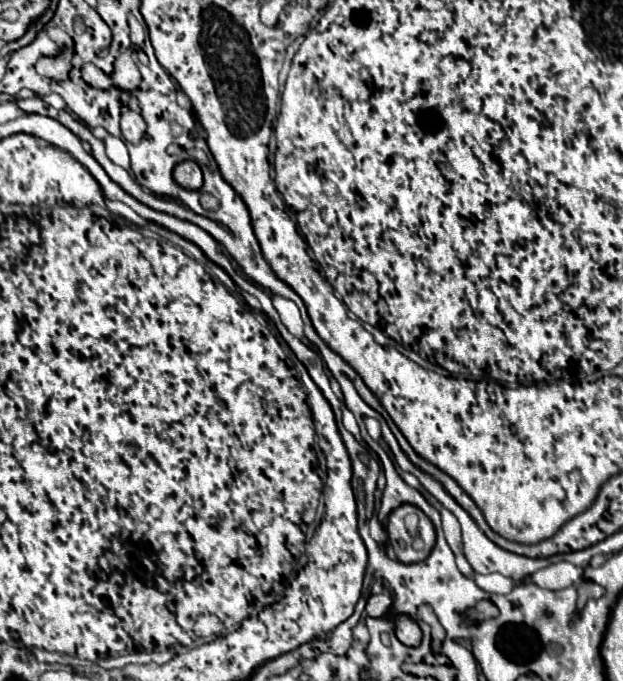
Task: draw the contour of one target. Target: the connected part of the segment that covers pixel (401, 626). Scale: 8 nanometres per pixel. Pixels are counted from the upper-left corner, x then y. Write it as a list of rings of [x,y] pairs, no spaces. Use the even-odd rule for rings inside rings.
[[[406,614],[396,616],[396,630],[394,632],[396,632],[398,640],[406,646],[418,646],[422,640],[422,630],[420,630],[418,622]]]

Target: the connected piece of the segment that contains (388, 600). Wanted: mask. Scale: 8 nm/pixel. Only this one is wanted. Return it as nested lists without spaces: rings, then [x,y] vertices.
[[[372,594],[366,604],[366,614],[372,618],[382,618],[392,608],[392,596],[390,594]]]

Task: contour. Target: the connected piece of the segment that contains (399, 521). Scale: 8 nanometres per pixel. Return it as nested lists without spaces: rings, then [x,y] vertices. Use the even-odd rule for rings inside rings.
[[[402,504],[400,508],[396,508],[388,516],[386,532],[388,532],[390,544],[396,552],[396,558],[404,564],[426,560],[426,556],[432,552],[432,548],[436,544],[436,532],[434,532],[434,526],[432,526],[430,518],[420,508],[412,506],[412,504]],[[412,512],[418,514],[418,518],[420,518],[416,536],[410,536],[406,526],[404,526],[404,518]]]

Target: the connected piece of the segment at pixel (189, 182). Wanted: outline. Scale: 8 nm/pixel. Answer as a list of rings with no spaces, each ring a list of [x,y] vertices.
[[[184,160],[174,168],[174,180],[188,190],[200,190],[202,188],[202,170],[194,160]]]

